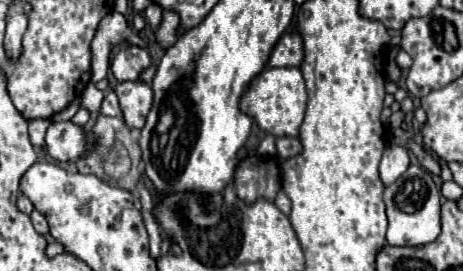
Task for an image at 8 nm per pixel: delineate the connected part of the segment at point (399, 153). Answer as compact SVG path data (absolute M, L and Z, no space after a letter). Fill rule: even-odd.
M396 144L386 146L382 162L380 162L380 178L382 178L382 182L388 186L394 180L398 180L406 172L408 164L410 164L410 160L408 160L406 148L396 146Z

